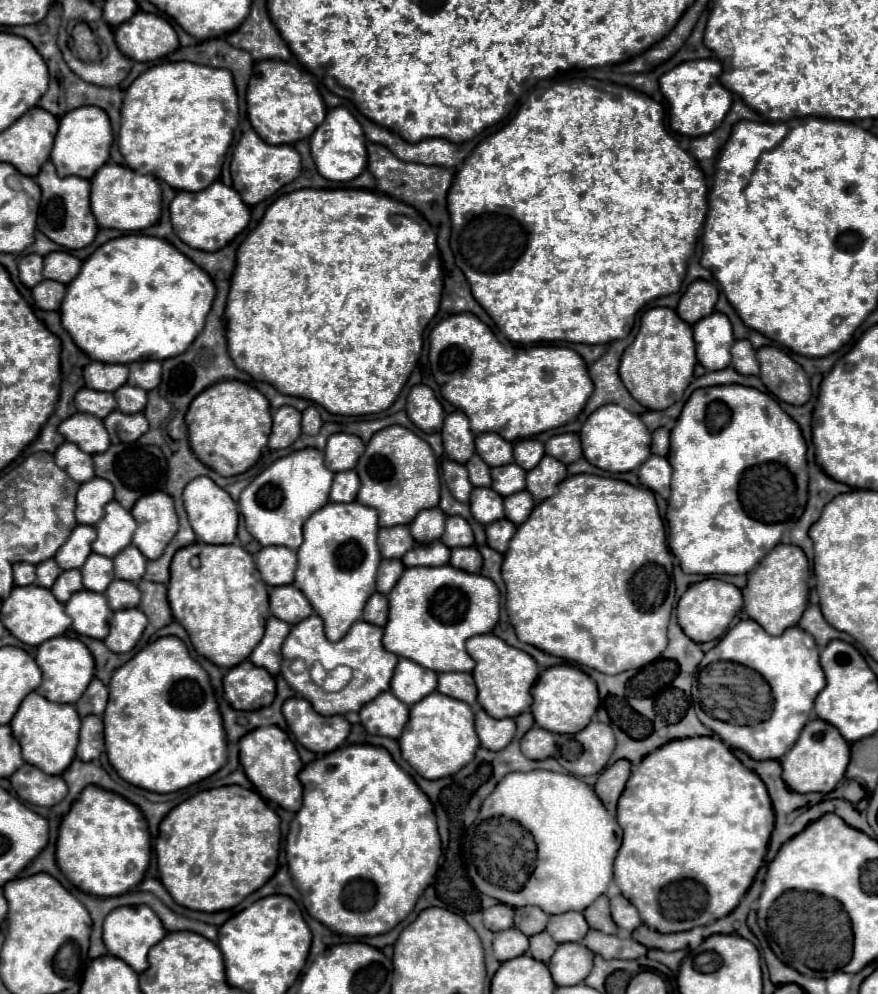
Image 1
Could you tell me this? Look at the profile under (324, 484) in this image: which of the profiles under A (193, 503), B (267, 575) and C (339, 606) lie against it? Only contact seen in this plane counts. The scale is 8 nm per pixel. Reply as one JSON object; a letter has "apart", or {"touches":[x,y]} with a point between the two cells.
{"A":{"touches":[238,509]},"B":{"touches":[279,545]},"C":{"touches":[304,522]}}

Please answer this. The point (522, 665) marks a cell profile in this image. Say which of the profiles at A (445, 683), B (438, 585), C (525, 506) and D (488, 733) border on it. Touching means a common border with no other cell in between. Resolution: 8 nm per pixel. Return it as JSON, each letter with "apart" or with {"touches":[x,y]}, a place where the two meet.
{"A":{"touches":[476,688]},"B":{"touches":[466,647]},"C":"apart","D":{"touches":[493,716]}}

